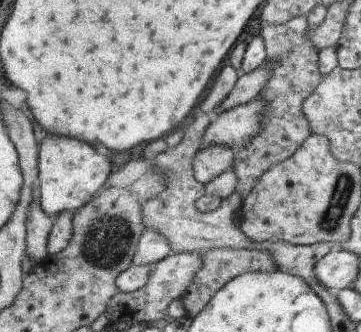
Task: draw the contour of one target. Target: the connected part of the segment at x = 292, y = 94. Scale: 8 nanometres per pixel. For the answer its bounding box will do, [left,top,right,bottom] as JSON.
[231,16,325,200]

